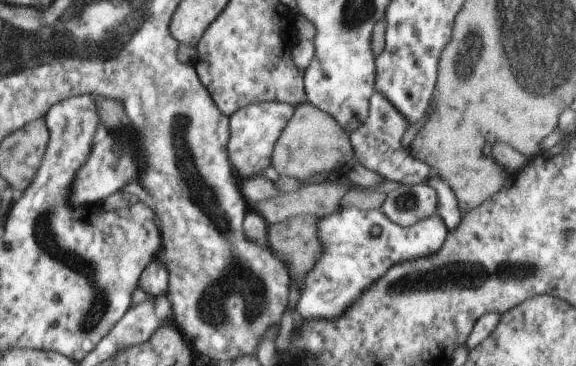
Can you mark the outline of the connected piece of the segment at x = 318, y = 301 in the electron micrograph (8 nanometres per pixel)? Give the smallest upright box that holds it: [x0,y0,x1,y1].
[295,208,448,321]

